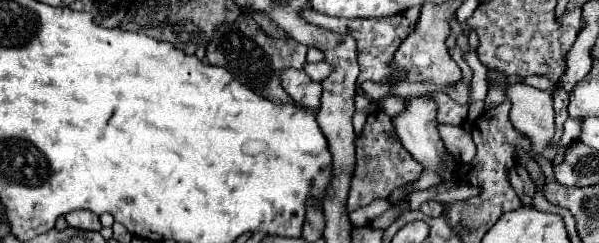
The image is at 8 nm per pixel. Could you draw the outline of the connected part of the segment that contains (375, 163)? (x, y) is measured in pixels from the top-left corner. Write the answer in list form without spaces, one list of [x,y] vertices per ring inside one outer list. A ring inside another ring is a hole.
[[[355,111],[353,115],[353,127],[361,135],[355,137],[355,153],[357,153],[357,165],[355,165],[355,177],[351,179],[351,189],[347,197],[347,213],[369,205],[373,199],[389,197],[397,187],[418,180],[423,167],[415,161],[399,143],[399,139],[389,139],[389,133],[393,133],[389,115],[383,111]]]

